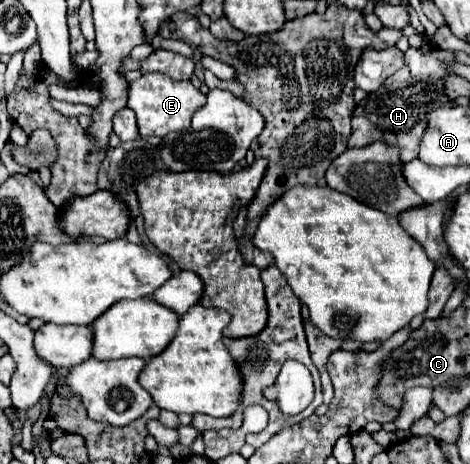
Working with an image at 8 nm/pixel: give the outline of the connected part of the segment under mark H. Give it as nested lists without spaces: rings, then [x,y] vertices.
[[[409,47],[405,51],[405,65],[393,73],[377,91],[369,93],[363,103],[353,111],[353,133],[347,147],[367,147],[375,141],[385,141],[391,147],[399,147],[399,159],[411,161],[419,153],[419,141],[427,125],[427,115],[449,103],[443,95],[443,77],[447,69],[443,61],[453,61],[453,53],[433,49],[431,53],[421,53],[419,49]]]

